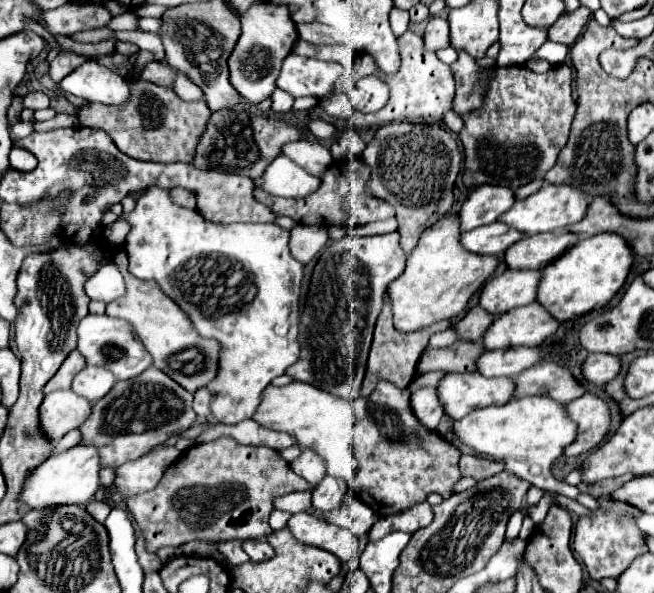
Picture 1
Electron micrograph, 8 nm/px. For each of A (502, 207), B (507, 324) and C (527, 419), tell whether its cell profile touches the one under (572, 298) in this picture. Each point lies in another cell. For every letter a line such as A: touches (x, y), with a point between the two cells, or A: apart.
A: apart
B: touches (548, 311)
C: apart

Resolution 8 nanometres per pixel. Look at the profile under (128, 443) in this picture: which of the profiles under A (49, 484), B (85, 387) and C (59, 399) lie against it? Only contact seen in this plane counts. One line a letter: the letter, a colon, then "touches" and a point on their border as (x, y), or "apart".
A: touches (96, 448)
B: touches (107, 394)
C: touches (88, 417)

